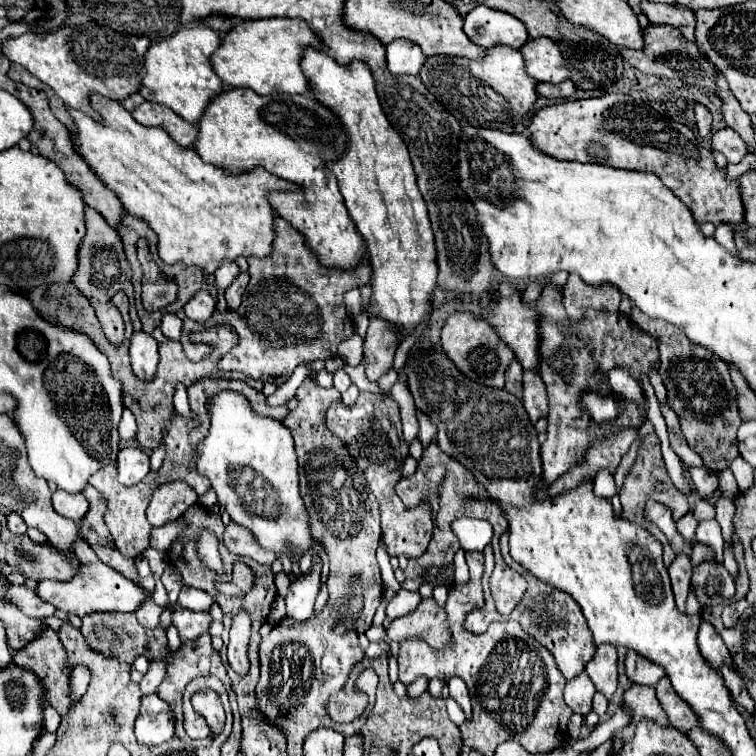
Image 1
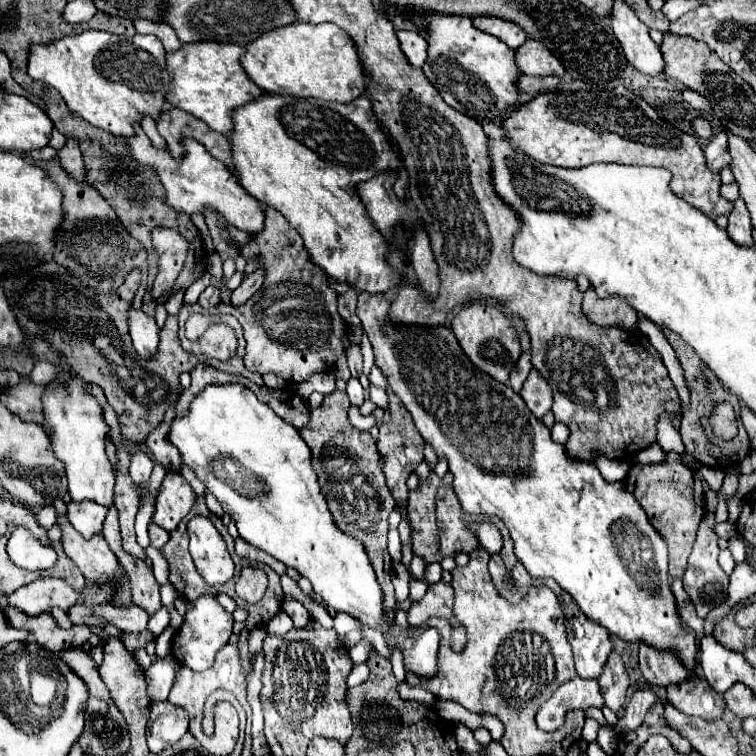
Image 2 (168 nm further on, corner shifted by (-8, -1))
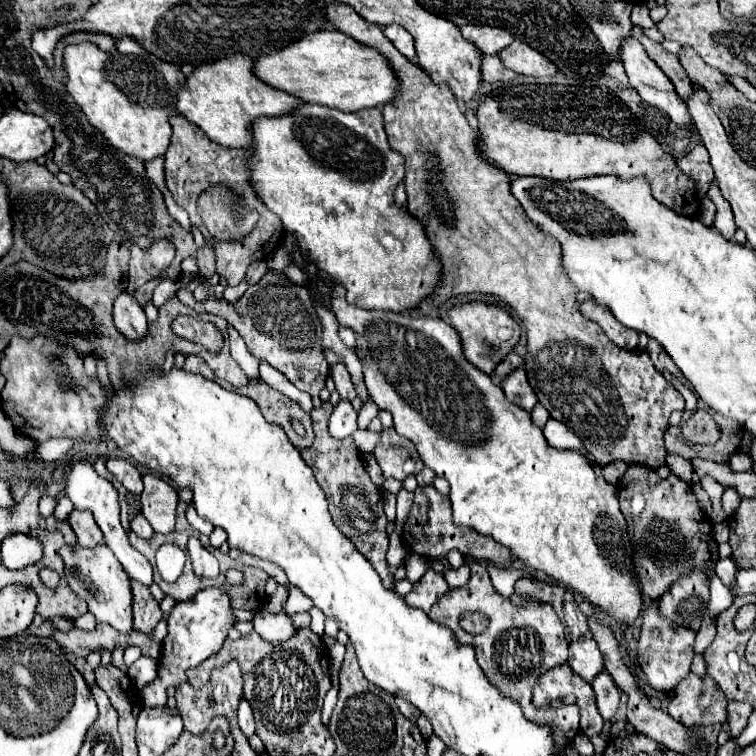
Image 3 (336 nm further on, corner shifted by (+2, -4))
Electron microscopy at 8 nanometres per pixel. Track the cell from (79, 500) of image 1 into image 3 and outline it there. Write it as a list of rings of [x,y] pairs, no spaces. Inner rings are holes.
[[[73,510],[73,514],[69,516],[69,524],[77,534],[79,546],[95,548],[103,542],[103,532],[101,532],[101,528],[97,528],[97,522],[93,520],[91,512]]]

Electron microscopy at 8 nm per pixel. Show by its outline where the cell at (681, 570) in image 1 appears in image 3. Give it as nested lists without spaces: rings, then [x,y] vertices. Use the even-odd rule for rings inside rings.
[[[657,602],[647,604],[641,638],[639,638],[639,664],[651,688],[659,692],[667,692],[675,688],[689,674],[689,666],[693,660],[693,642],[695,642],[693,630],[673,626],[673,622],[661,618],[657,612]]]

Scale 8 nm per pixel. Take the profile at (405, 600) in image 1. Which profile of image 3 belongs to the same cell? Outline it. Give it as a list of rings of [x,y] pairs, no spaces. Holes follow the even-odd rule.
[[[335,642],[331,648],[329,648],[329,656],[331,656],[331,664],[329,664],[329,672],[331,672],[331,684],[337,688],[339,686],[339,668],[341,668],[341,662],[343,662],[343,656],[346,653],[346,646]]]

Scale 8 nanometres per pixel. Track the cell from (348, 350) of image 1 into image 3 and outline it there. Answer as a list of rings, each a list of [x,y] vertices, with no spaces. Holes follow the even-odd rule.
[[[335,364],[331,368],[331,378],[335,382],[335,388],[337,388],[339,396],[351,402],[355,398],[355,388],[353,388],[353,382],[351,382],[351,376],[349,376],[345,364]]]

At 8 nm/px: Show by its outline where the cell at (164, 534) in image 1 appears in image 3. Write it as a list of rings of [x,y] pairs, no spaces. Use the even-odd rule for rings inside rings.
[[[137,514],[133,520],[131,520],[131,530],[141,536],[141,538],[151,538],[153,536],[153,528],[147,524],[145,516],[143,514]]]

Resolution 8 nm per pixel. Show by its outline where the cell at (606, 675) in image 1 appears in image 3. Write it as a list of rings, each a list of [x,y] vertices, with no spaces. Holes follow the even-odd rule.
[[[601,672],[593,682],[591,682],[595,694],[597,694],[597,708],[603,716],[603,720],[613,720],[617,706],[619,706],[619,690],[613,682],[613,678],[607,672]]]

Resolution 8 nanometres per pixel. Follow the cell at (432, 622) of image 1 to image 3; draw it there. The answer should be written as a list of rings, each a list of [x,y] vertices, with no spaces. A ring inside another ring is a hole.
[[[431,566],[427,568],[427,572],[421,576],[421,580],[417,580],[413,584],[413,590],[405,596],[405,600],[409,602],[409,606],[413,608],[421,608],[425,612],[431,610],[431,606],[449,590],[449,584],[443,576],[443,572],[435,572]]]

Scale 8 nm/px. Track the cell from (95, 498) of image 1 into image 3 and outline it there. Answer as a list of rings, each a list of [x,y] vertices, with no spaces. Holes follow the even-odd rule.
[[[133,582],[131,590],[133,590],[133,618],[135,618],[133,628],[143,634],[151,634],[157,622],[161,620],[159,602],[151,596],[149,588],[139,582]]]

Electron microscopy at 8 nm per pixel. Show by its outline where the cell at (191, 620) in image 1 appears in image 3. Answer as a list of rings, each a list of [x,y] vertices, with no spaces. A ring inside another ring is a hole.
[[[211,586],[201,592],[197,592],[191,600],[179,602],[171,614],[169,614],[169,634],[163,640],[163,652],[159,658],[159,674],[157,680],[149,682],[143,690],[143,704],[145,706],[165,706],[167,704],[167,688],[179,686],[181,682],[187,682],[185,672],[191,666],[199,666],[209,656],[215,656],[223,642],[227,640],[229,628],[235,624],[235,614],[231,608],[231,598],[223,588]]]

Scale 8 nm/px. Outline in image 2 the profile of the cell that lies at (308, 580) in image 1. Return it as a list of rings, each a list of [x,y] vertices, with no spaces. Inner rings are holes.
[[[285,599],[283,601],[283,611],[287,611],[287,615],[293,619],[295,627],[305,627],[309,623],[309,619],[311,619],[305,605],[295,601],[295,599]]]

